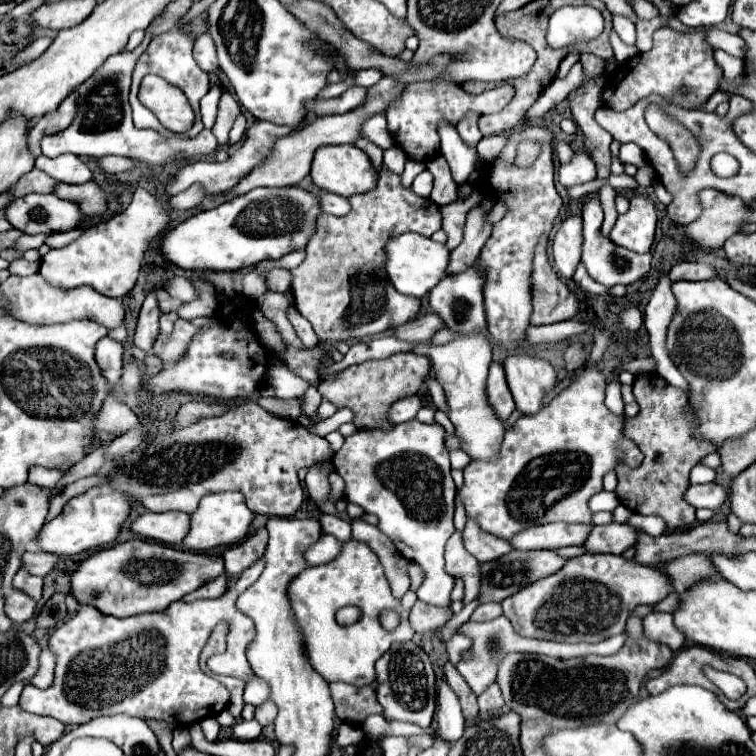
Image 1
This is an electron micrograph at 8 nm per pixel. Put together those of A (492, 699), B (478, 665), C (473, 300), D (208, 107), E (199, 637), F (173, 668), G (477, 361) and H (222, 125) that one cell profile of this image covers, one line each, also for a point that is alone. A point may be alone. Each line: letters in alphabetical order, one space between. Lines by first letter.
A
B
C G
D
E F
H

